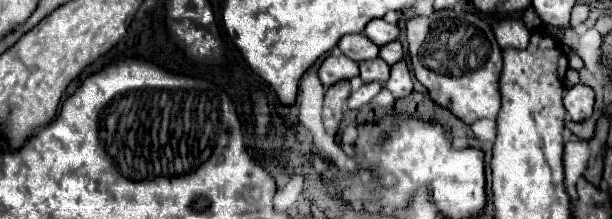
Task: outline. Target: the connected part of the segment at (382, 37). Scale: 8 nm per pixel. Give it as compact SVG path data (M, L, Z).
M373 18L373 20L365 26L365 32L363 32L363 34L367 34L367 38L371 38L377 46L383 46L383 44L387 44L387 42L397 40L397 36L399 36L399 26L387 22L387 20L383 20L383 18Z

